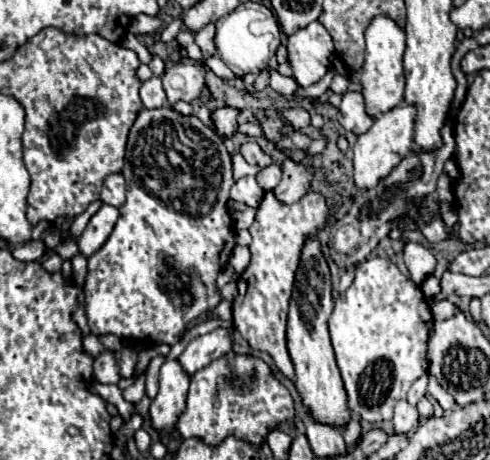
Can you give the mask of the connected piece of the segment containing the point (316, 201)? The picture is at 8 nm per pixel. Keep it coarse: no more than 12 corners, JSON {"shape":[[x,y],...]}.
{"shape":[[265,191],[233,325],[289,379],[287,311],[301,249],[327,225],[309,191]]}

